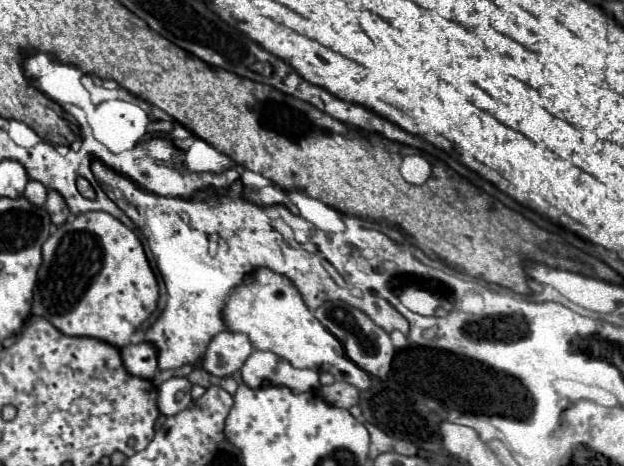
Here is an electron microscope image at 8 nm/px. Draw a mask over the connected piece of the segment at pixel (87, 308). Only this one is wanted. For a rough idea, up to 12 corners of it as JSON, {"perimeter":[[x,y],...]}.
{"perimeter":[[109,213],[43,243],[31,311],[121,349],[167,289]]}

